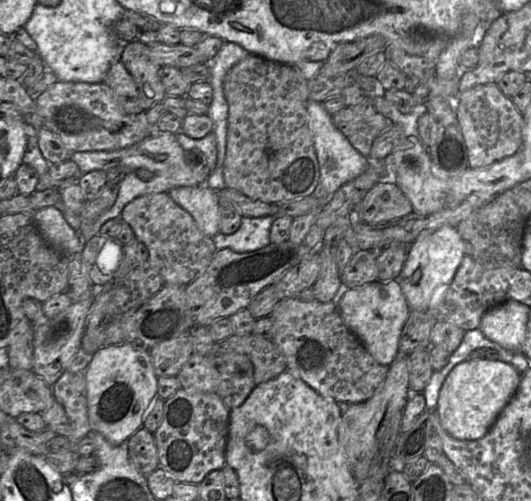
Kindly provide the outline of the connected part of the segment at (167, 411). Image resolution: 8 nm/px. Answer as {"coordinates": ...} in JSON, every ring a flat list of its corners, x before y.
{"coordinates":[[180,388,165,400,161,424,153,433,159,466,175,482,200,484,211,471,225,465,230,411,216,393,188,393]]}

